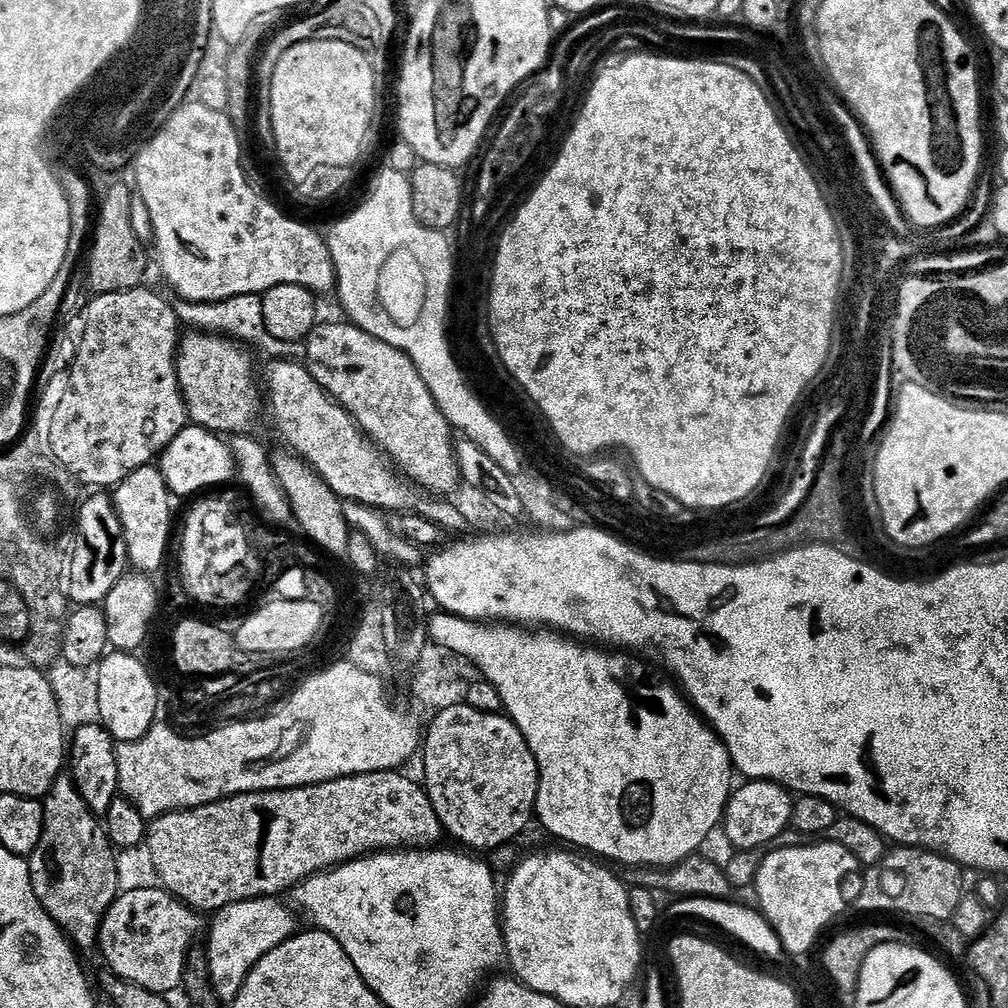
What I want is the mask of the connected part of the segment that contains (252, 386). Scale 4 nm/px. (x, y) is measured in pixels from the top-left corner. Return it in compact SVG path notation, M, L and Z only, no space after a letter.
M197 330L188 334L176 349L176 373L189 421L197 428L207 428L217 434L247 433L260 412L260 404L262 408L262 388L258 383L258 368L256 372L252 365L252 352L235 340L219 335Z

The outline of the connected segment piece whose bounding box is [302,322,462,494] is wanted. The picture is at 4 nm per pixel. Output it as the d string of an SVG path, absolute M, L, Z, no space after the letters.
M351 322L343 323L317 323L308 335L302 356L310 374L317 380L318 386L353 417L361 432L388 457L404 480L431 494L455 492L462 479L452 438L454 429L436 404L433 389L428 389L431 388L429 381L405 352L366 334Z

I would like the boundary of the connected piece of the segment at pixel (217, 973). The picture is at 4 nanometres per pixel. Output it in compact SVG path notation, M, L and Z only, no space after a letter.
M276 898L243 900L221 908L211 917L212 929L208 932L206 959L217 1001L231 1002L235 1000L253 966L263 956L270 954L270 950L282 946L282 942L297 935L297 913L287 903L284 905L279 904L280 902Z

